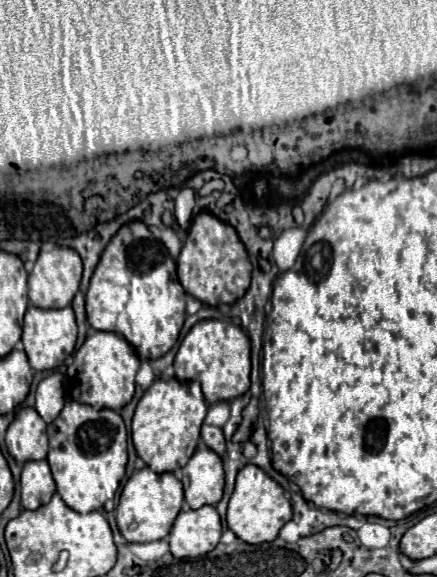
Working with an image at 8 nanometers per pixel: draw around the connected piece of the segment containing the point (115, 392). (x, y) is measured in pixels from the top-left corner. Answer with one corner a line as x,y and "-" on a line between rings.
96,330
74,352
72,364
66,368
70,398
96,408
124,408
134,396
134,376
140,368
140,358
128,340
116,332

